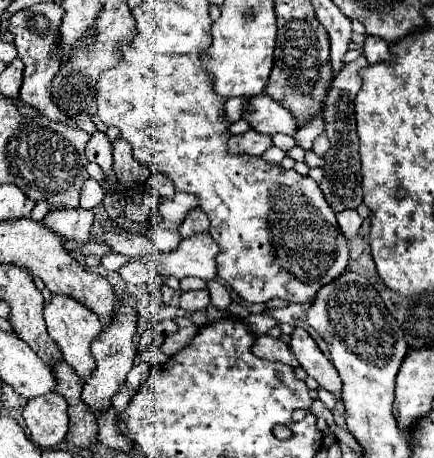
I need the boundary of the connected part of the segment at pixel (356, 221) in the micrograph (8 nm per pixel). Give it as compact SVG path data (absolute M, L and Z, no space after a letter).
M352 210L340 212L336 218L338 218L338 224L340 224L342 234L344 234L346 240L350 242L350 240L358 234L358 230L360 230L360 226L362 226L362 218L358 216L358 212L352 212Z

